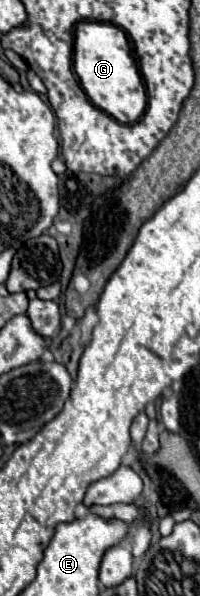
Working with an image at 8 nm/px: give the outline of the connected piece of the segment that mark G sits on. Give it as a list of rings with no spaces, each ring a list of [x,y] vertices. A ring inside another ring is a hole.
[[[79,22],[73,44],[73,70],[89,100],[123,124],[135,122],[147,104],[147,92],[125,32],[107,22]]]

